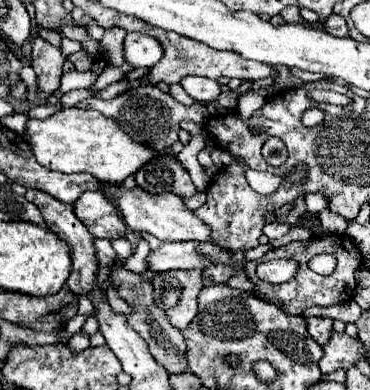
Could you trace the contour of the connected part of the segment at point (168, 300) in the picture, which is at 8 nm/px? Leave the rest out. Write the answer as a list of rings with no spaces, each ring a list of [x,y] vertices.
[[[169,270],[153,276],[153,300],[175,328],[187,328],[197,314],[197,296],[203,288],[201,270]]]

